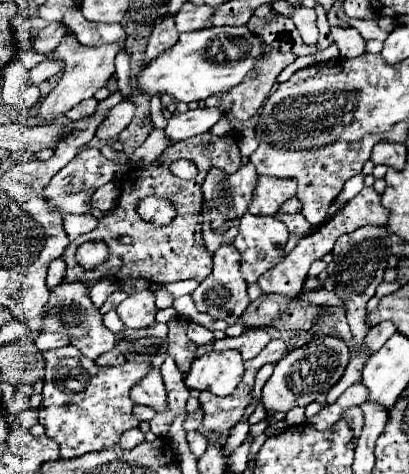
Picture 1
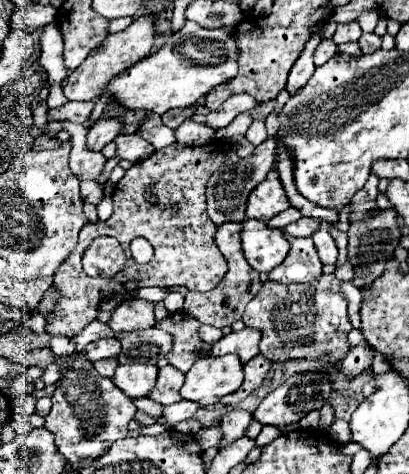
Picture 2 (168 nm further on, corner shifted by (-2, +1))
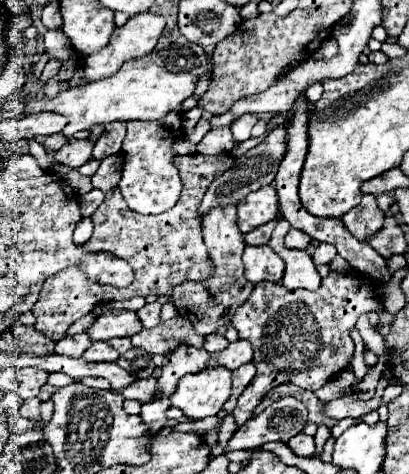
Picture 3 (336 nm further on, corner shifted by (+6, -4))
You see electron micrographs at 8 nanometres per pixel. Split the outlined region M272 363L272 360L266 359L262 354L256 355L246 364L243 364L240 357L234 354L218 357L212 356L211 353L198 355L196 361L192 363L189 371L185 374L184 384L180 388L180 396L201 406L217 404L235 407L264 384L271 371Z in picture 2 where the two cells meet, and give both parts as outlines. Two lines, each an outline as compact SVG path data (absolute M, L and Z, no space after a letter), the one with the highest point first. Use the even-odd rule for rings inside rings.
M198 355L185 374L180 396L201 406L219 405L222 397L240 389L243 379L243 363L237 355Z
M259 354L253 357L251 361L243 364L244 379L242 386L238 391L231 393L220 399L219 405L230 407L237 406L241 401L244 401L248 395L251 395L255 389L260 388L264 384L267 375L271 371L273 361L266 359L264 355Z

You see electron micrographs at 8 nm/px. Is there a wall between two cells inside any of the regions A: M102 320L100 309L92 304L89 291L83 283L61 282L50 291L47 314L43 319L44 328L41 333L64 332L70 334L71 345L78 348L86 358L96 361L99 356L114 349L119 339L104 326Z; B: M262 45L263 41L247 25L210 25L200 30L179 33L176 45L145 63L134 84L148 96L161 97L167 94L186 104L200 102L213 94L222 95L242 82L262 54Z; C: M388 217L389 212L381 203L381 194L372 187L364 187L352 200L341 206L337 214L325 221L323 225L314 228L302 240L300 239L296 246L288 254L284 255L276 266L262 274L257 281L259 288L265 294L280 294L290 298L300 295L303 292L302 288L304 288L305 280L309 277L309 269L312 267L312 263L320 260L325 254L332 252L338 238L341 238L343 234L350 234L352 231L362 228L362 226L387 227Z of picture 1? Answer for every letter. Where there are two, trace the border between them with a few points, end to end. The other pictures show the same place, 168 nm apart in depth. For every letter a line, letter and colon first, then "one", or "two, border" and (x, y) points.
A: one
B: one
C: one

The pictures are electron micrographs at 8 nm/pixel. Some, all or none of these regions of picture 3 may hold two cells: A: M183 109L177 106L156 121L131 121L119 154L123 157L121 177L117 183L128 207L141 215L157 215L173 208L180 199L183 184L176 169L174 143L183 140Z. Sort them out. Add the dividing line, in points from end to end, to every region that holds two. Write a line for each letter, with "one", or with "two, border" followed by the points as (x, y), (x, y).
A: one

